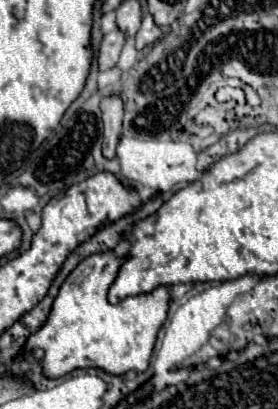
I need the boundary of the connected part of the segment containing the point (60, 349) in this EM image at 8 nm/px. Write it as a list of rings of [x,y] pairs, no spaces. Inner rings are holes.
[[[112,251],[90,255],[60,287],[48,321],[38,333],[30,335],[26,343],[26,349],[46,351],[46,377],[64,377],[80,367],[102,367],[112,375],[124,375],[128,371],[142,373],[148,369],[158,329],[164,325],[172,301],[170,287],[160,285],[150,293],[126,297],[124,301],[112,305],[108,301],[108,289],[112,287],[120,265],[124,265],[124,255],[116,255]]]

